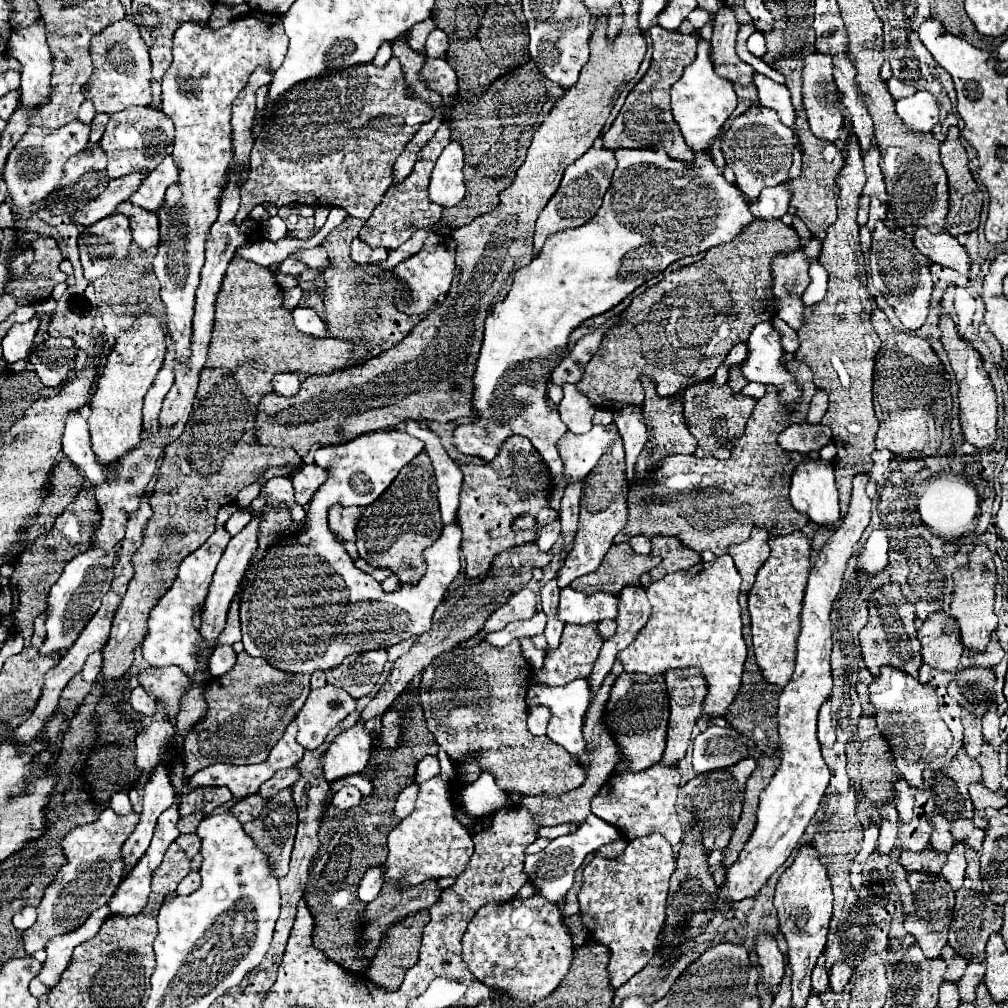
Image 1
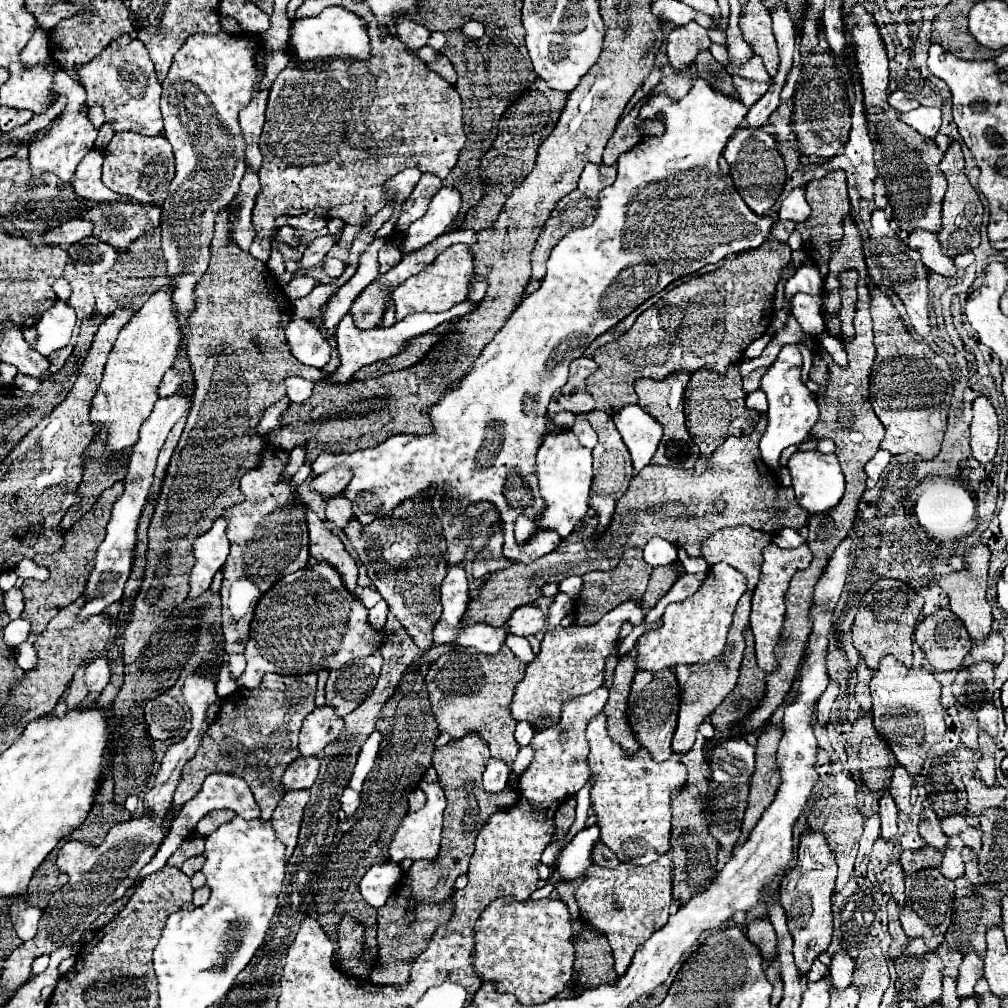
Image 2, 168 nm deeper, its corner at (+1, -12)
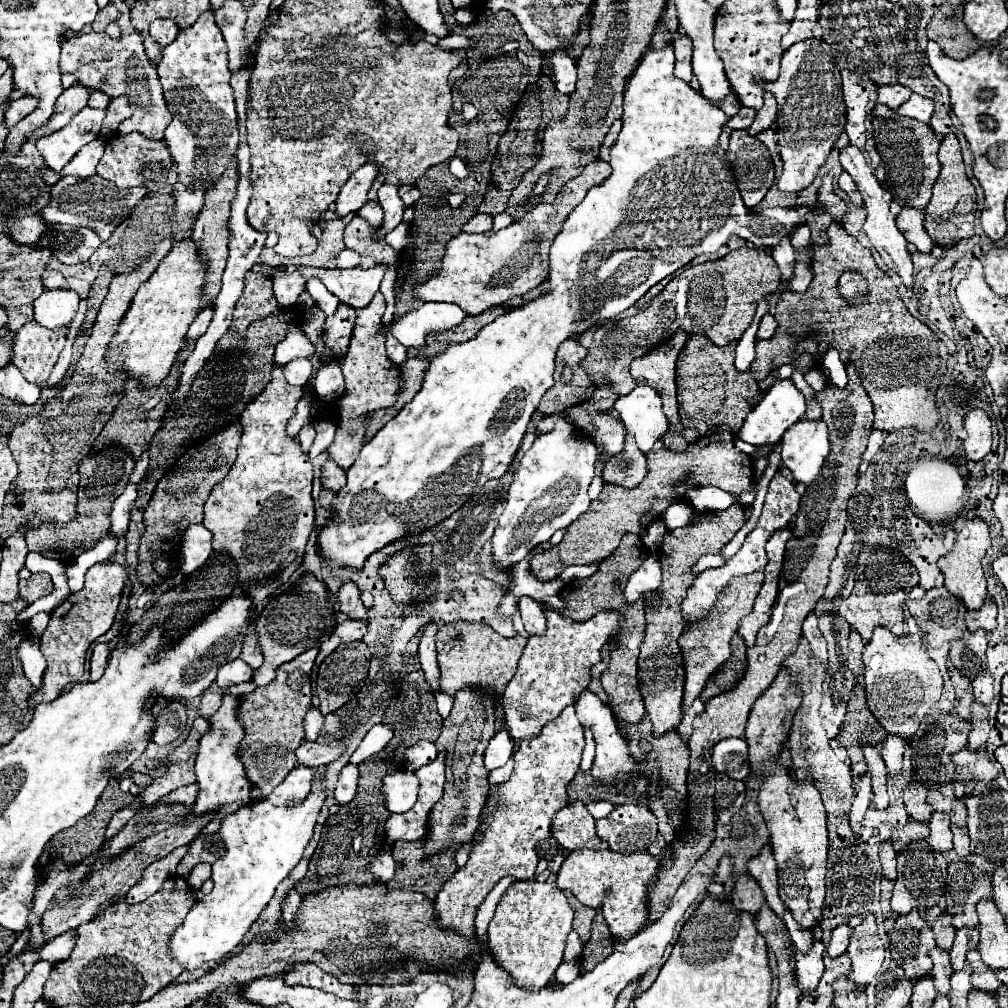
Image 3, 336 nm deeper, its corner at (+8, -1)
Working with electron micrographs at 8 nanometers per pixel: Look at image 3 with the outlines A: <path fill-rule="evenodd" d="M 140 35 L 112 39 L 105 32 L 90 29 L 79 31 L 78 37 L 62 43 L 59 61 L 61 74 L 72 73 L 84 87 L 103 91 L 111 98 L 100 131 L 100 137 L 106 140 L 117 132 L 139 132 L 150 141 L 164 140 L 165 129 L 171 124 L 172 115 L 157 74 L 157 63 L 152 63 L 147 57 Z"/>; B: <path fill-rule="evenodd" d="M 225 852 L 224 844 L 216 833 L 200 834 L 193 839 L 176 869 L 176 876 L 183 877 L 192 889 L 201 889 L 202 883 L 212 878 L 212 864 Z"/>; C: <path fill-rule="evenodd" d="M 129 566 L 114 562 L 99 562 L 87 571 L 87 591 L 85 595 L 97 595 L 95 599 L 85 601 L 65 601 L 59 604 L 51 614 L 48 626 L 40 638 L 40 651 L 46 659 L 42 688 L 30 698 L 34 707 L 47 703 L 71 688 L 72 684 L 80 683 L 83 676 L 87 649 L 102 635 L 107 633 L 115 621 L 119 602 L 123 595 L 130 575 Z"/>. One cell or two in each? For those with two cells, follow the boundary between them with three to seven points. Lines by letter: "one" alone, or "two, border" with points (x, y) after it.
A: two, border (111, 98), (123, 95), (131, 109), (131, 115), (118, 125), (118, 131)
B: two, border (211, 864), (203, 861), (199, 862), (187, 875), (187, 879)
C: one

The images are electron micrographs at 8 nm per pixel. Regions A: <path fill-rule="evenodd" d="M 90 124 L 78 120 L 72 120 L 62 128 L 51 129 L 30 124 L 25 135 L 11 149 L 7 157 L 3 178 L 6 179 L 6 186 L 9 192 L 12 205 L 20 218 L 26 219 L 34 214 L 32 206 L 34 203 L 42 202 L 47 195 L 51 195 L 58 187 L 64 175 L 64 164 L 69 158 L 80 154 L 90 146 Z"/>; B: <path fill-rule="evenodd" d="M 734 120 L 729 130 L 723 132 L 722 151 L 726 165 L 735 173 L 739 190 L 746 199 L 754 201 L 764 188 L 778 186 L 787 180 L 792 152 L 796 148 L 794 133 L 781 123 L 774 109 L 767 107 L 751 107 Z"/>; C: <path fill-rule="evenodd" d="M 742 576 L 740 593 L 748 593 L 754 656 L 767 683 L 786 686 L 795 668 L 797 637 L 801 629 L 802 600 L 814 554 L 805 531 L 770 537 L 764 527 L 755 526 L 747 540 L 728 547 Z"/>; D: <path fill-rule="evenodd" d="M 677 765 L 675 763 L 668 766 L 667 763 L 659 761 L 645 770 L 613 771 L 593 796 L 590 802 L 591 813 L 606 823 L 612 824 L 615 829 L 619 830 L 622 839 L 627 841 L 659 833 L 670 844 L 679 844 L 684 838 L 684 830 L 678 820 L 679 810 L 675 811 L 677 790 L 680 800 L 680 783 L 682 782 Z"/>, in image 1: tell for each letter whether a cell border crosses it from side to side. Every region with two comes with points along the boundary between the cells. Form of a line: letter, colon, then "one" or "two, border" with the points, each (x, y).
A: one
B: one
C: two, border (769, 536), (767, 538), (769, 555), (756, 571), (754, 582), (748, 593)
D: one

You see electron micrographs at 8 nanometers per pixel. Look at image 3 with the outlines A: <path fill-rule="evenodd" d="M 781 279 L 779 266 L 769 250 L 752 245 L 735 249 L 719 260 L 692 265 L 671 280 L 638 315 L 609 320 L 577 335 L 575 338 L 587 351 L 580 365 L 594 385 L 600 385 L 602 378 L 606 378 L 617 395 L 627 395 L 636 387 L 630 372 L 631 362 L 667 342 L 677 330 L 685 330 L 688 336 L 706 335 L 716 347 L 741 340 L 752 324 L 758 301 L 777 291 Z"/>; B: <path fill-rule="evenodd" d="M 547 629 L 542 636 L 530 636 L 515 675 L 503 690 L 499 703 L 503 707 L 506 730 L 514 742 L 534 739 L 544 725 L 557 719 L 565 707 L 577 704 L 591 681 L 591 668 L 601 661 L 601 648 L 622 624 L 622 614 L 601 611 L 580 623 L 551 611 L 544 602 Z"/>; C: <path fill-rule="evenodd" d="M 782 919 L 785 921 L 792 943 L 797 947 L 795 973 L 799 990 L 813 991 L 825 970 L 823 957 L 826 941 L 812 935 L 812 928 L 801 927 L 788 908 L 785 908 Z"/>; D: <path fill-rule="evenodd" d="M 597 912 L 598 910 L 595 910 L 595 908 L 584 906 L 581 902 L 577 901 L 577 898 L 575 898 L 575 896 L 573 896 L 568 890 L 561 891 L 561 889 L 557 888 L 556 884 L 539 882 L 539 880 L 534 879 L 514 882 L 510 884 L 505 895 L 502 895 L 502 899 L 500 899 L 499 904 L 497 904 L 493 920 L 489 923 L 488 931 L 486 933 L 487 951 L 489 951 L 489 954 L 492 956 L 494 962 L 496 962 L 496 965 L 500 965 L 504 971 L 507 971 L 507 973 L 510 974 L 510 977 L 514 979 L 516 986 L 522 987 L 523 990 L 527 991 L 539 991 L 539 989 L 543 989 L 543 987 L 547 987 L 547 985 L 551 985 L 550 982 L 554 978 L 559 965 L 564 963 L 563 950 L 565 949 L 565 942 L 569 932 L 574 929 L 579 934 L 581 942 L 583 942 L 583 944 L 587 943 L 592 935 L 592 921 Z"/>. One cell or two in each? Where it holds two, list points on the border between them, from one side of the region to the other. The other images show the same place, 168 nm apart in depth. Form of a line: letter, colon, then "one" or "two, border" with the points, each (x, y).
A: one
B: one
C: two, border (812, 935), (811, 944), (808, 949), (804, 952), (797, 950)
D: two, border (564, 891), (563, 894), (573, 912), (572, 925), (574, 928)

